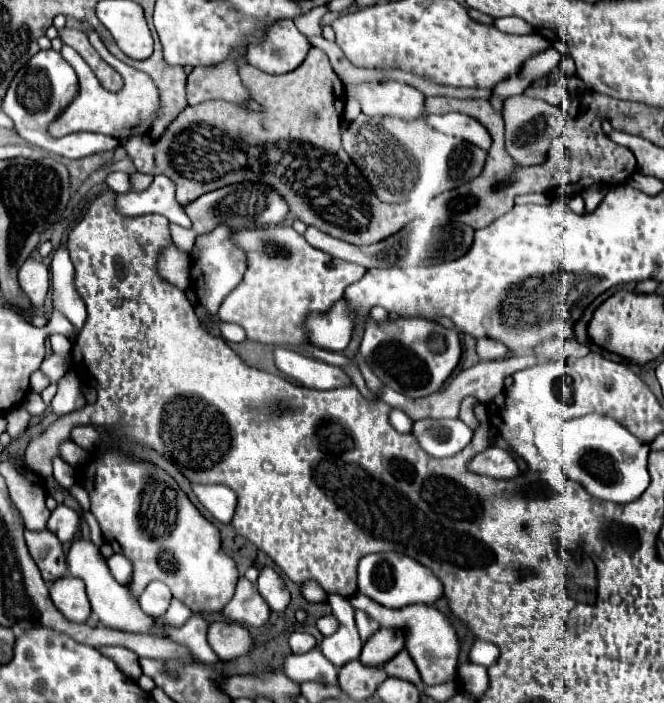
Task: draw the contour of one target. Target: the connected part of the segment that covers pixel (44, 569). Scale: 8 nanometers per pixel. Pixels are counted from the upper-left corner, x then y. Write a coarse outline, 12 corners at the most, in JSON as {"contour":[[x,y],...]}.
{"contour":[[25,531],[25,541],[47,583],[67,563],[51,531]]}

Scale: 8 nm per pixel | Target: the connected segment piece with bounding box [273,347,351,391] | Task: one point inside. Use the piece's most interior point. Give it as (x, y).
(311, 373)

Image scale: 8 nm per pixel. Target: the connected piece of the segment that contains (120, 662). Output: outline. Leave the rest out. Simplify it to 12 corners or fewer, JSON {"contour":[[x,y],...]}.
{"contour":[[104,646],[103,655],[115,659],[127,677],[139,679],[139,657],[122,646]]}

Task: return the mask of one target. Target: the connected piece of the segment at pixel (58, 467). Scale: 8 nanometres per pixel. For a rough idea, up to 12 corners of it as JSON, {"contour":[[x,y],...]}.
{"contour":[[53,457],[53,477],[63,485],[75,483],[73,467]]}

